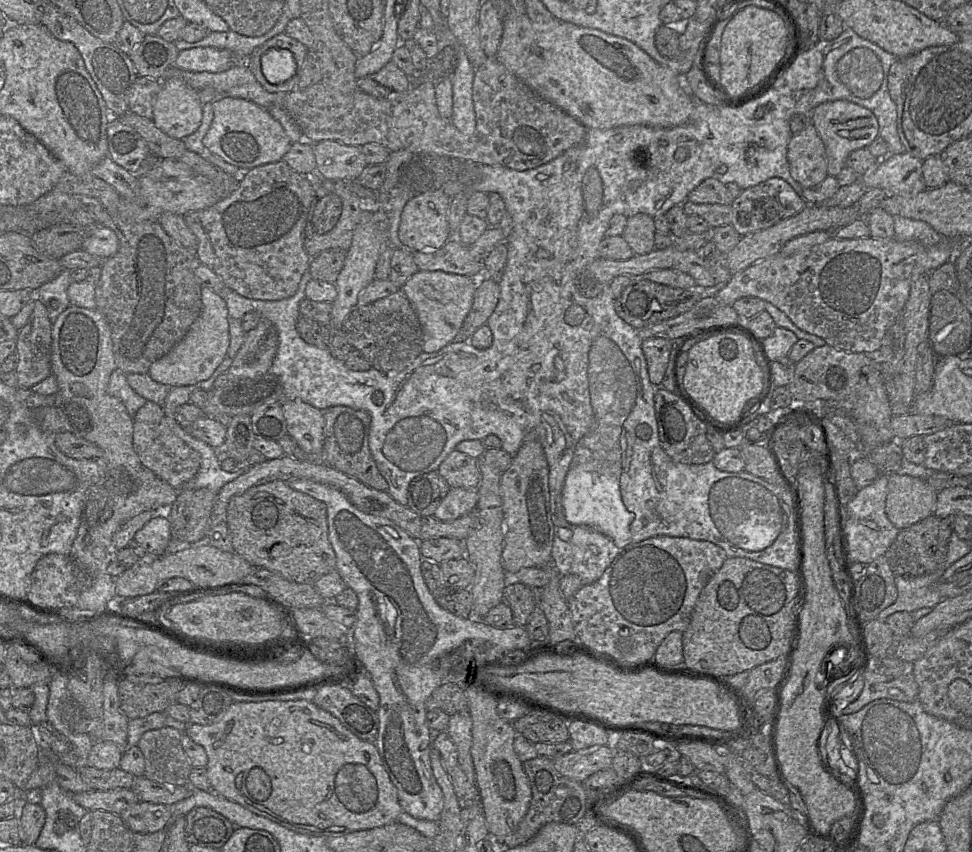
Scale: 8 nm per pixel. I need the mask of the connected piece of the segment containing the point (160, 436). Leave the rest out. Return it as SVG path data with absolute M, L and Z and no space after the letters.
M147 401L133 417L133 448L143 466L173 488L181 489L184 484L198 473L201 465L201 456L173 433L173 425L175 424L176 421L166 415L163 406Z

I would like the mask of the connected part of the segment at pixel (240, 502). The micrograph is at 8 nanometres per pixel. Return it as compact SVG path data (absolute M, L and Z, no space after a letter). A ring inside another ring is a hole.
M285 481L256 485L233 496L227 506L226 523L234 552L254 567L265 568L300 584L314 584L320 577L336 569L336 556L329 541L326 504L292 489Z

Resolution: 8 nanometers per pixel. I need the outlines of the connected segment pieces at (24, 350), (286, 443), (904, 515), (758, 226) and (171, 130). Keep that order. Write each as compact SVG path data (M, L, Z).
M34 299L34 309L16 338L18 388L31 389L51 375L52 323L45 306Z
M341 405L332 406L322 411L325 426L321 453L308 454L304 452L290 435L285 434L277 441L282 447L284 455L315 464L327 464L366 486L387 492L387 481L379 472L369 448L370 413L366 410L357 410Z
M891 475L888 480L885 512L899 530L934 515L937 493L926 480L909 475Z
M770 178L756 186L747 188L731 204L730 225L741 236L767 229L780 221L788 219L809 205L793 188L780 178Z
M170 78L162 82L154 101L152 121L168 136L181 140L199 128L202 107L198 90L179 78Z

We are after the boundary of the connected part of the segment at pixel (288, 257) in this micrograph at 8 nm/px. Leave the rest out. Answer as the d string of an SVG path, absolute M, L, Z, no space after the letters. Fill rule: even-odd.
M283 160L255 167L243 177L235 191L214 206L187 213L184 220L197 238L196 256L216 273L226 287L253 300L282 300L293 296L312 258L303 244L304 228L316 185L309 176L290 168Z

